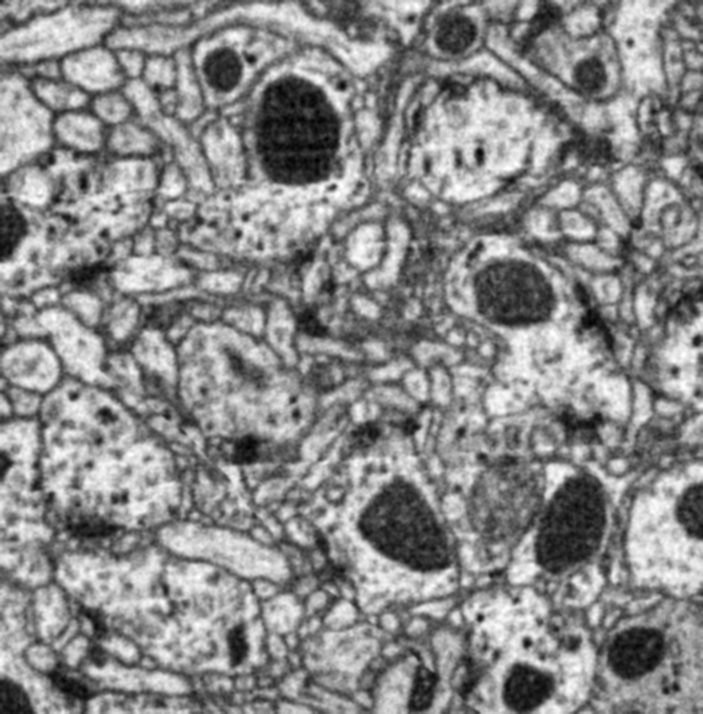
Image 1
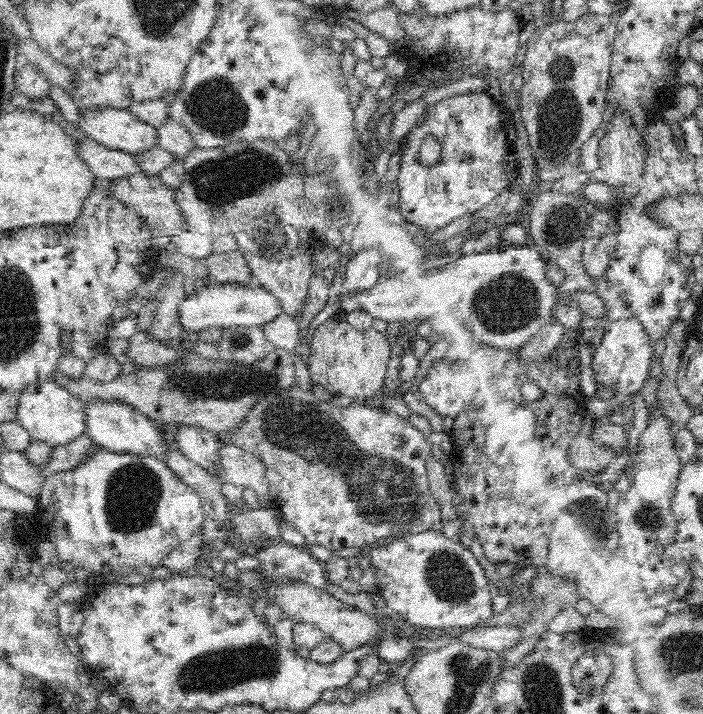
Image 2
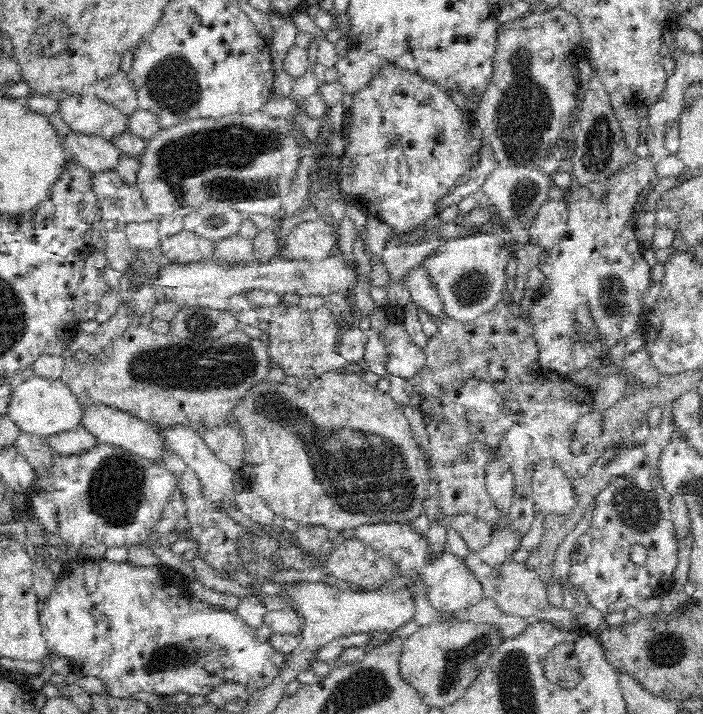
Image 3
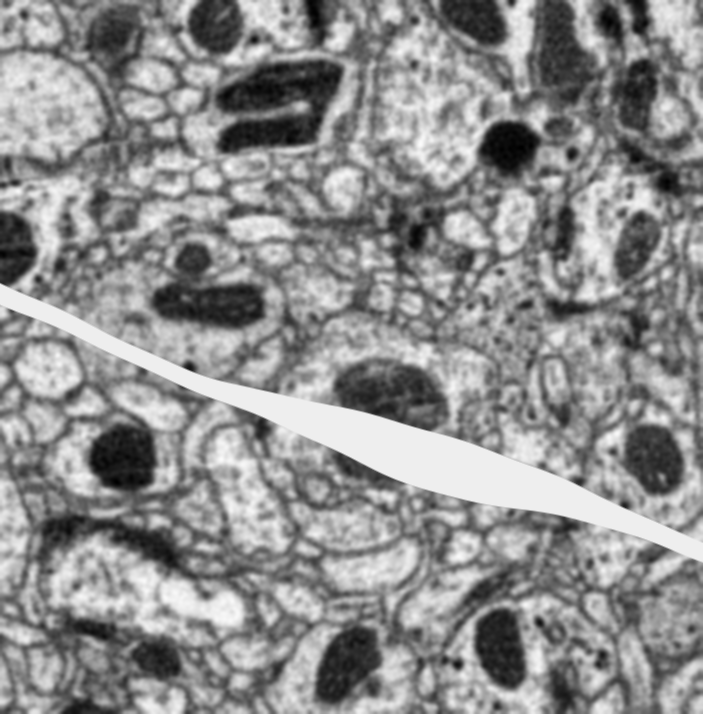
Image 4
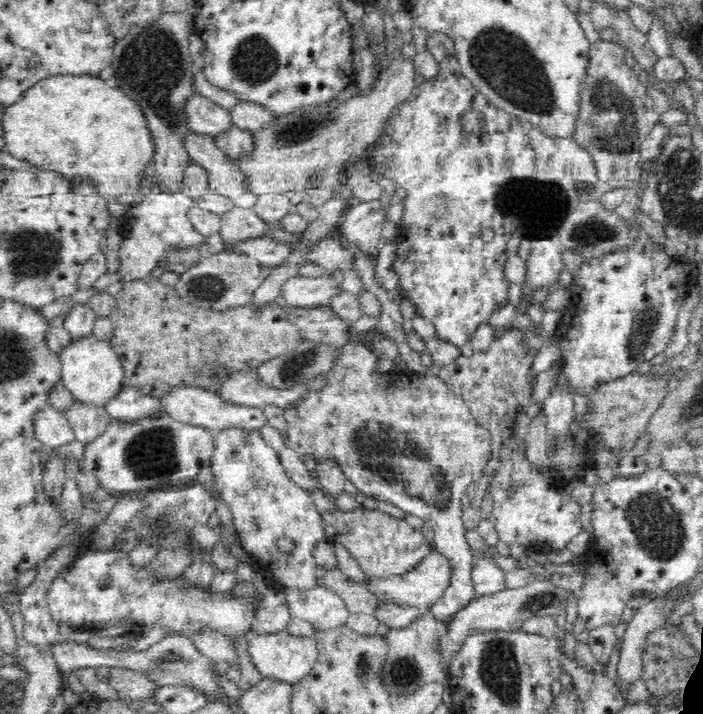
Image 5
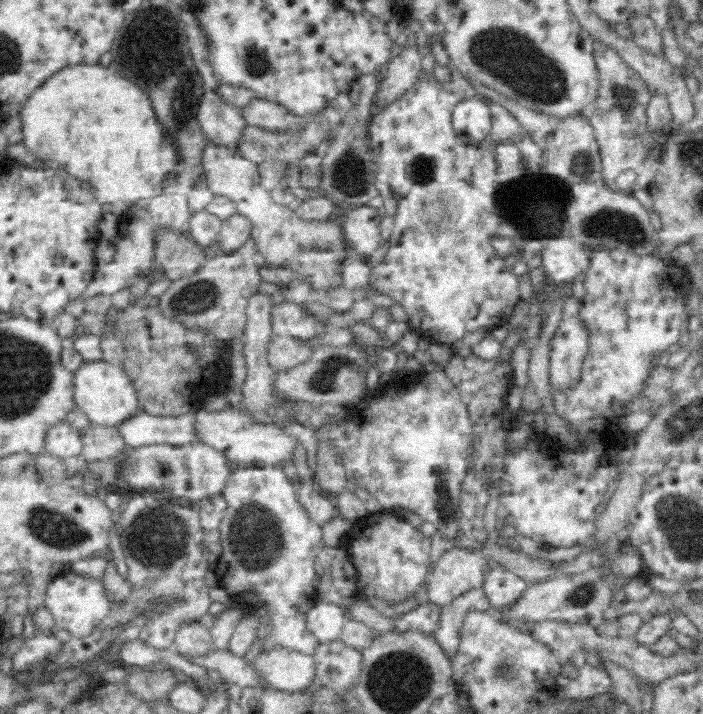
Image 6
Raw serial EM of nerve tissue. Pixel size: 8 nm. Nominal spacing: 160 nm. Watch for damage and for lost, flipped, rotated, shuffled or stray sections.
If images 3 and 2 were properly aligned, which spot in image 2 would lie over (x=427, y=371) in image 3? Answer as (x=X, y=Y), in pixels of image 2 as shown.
(x=474, y=400)

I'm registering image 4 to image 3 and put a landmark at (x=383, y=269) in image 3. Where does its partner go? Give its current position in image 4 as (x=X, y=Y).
(x=418, y=224)

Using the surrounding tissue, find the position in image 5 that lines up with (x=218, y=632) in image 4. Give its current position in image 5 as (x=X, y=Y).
(x=238, y=635)

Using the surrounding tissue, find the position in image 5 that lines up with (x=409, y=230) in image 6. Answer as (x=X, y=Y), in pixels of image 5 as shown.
(x=411, y=225)

